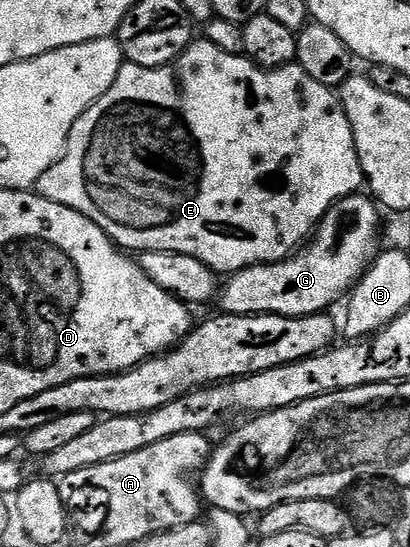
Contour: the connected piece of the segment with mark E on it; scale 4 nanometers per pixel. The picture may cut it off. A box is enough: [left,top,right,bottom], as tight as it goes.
[34,40,364,276]

